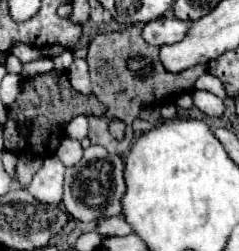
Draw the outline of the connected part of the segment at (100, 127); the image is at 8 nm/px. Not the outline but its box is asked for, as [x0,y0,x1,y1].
[87,23,207,153]

